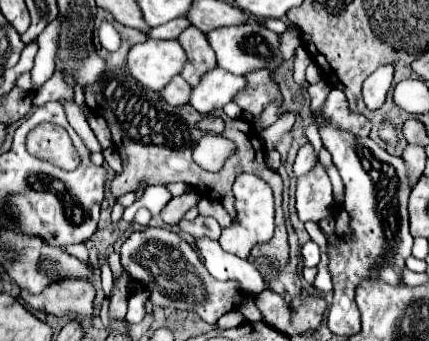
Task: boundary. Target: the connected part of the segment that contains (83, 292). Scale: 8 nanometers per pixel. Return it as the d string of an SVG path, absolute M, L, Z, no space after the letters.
M66 279L50 283L50 289L44 289L42 295L32 295L30 291L22 291L22 299L28 307L40 309L58 317L64 315L92 315L94 303L94 287L82 279Z

